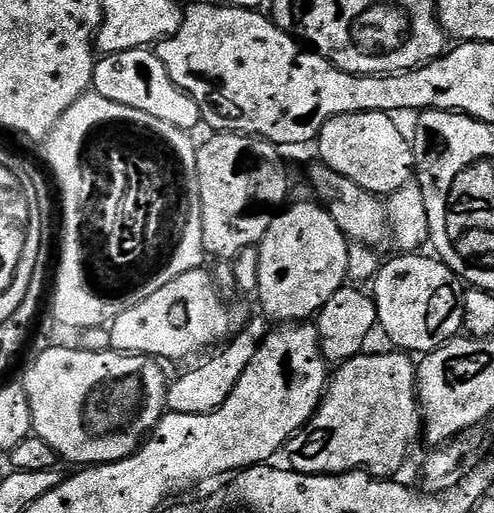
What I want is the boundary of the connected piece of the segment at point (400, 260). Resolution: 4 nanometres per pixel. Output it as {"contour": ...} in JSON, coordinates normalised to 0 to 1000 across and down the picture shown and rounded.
{"contour":[[[832,489],[822,497],[808,497],[816,501],[800,501],[794,509],[777,507],[767,519],[767,530],[759,534],[755,542],[755,558],[759,556],[759,571],[755,569],[755,585],[761,595],[761,614],[765,618],[765,634],[779,641],[787,661],[794,663],[798,678],[802,682],[814,684],[826,692],[862,692],[866,688],[879,686],[881,680],[893,678],[907,665],[921,661],[931,655],[933,643],[937,639],[937,577],[941,569],[939,550],[929,546],[929,538],[919,532],[919,528],[899,513],[899,509],[883,505],[879,499],[866,497],[866,501],[848,501],[846,491]]]}

